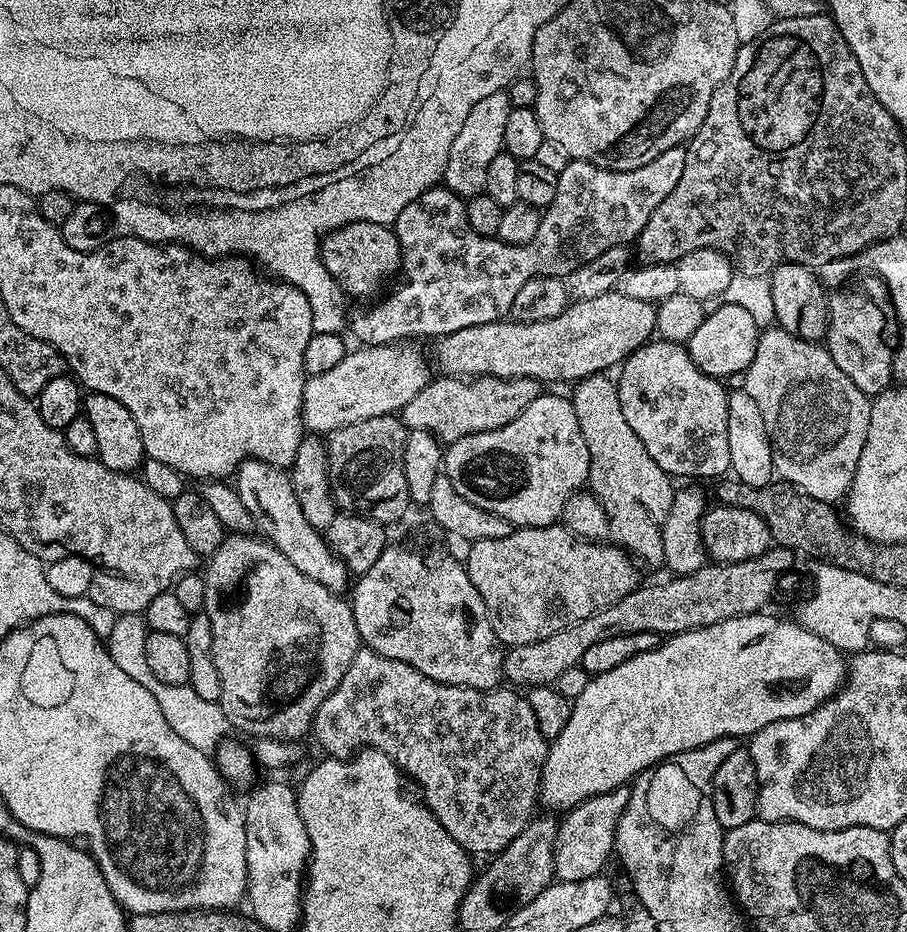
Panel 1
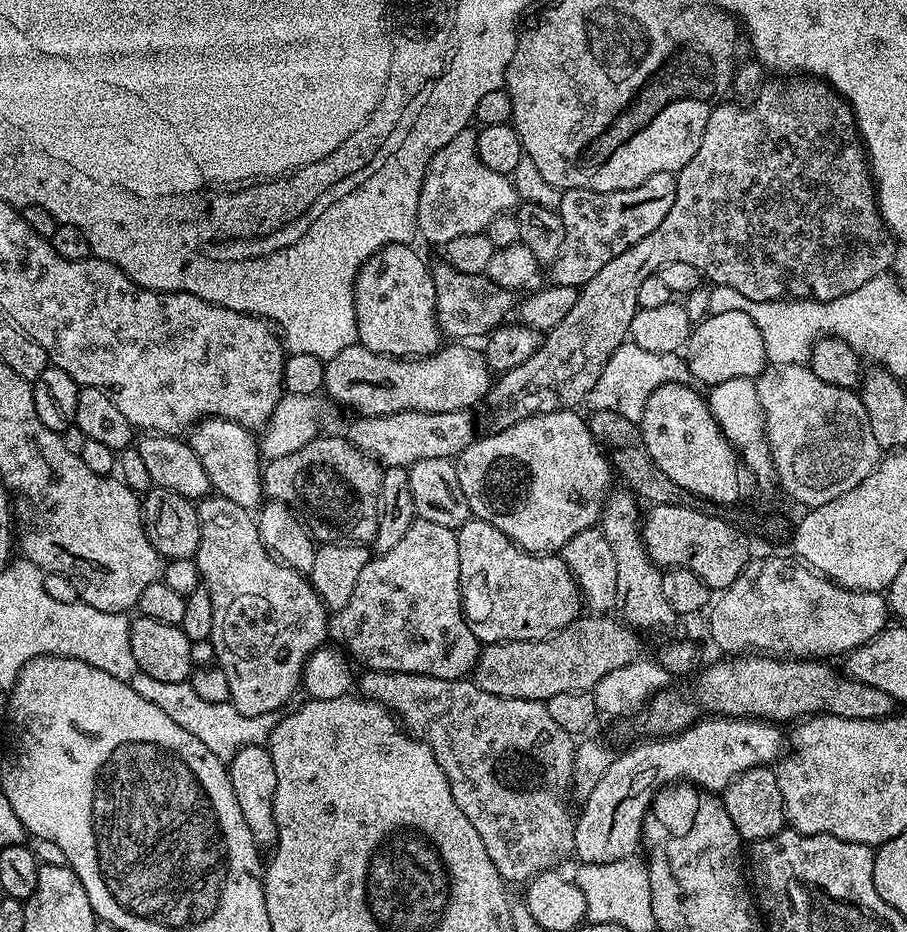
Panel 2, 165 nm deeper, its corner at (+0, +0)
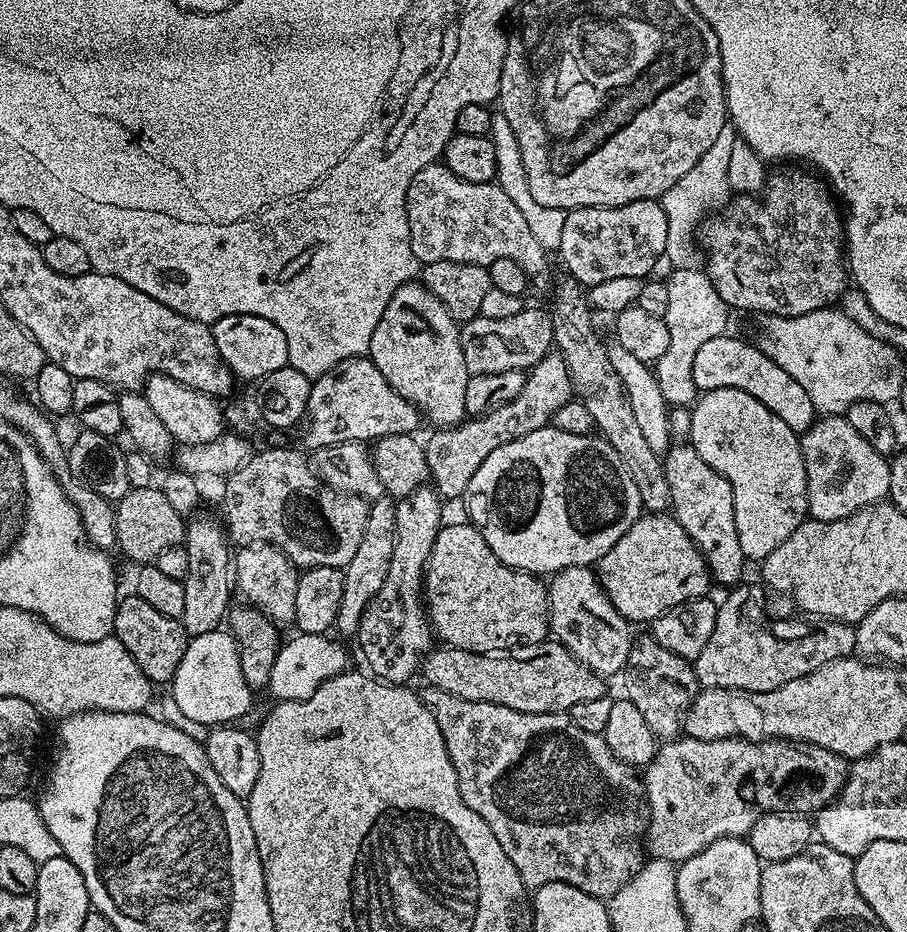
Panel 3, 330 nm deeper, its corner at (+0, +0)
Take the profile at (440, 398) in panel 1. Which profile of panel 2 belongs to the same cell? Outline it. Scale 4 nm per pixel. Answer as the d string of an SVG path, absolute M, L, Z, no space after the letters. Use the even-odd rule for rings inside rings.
M399 412L381 416L356 416L346 431L346 439L357 452L373 456L384 468L408 468L422 458L455 458L477 439L473 413Z

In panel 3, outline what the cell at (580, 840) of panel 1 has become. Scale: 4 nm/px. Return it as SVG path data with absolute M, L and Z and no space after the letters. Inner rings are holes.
M684 734L661 743L656 757L643 769L646 785L646 852L654 860L679 862L706 850L710 842L727 836L747 837L748 831L767 812L815 814L840 795L848 777L849 761L822 746L794 740L741 740L739 736L699 740Z

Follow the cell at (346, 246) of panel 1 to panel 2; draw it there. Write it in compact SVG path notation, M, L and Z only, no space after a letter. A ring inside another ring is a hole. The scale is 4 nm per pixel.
M387 244L380 248L370 257L360 268L360 273L356 276L356 289L354 290L354 302L356 303L356 338L363 348L374 350L378 354L387 356L398 356L401 358L419 358L421 356L433 356L442 346L442 333L440 323L436 321L436 291L434 290L434 278L432 268L418 253L415 247L406 244Z

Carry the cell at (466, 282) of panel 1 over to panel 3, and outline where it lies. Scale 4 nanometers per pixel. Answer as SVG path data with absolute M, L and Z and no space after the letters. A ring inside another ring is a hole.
M639 200L626 206L613 208L573 208L564 217L562 226L564 240L558 255L568 267L567 275L581 286L591 286L598 282L610 282L610 278L644 278L661 262L667 246L667 220L660 200Z

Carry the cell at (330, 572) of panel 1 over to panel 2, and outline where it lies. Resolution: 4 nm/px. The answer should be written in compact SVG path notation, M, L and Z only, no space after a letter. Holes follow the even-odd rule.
M210 416L191 429L190 443L206 470L206 478L210 478L215 495L230 498L230 502L238 502L238 506L249 510L261 507L265 499L262 457L257 437L249 429L238 422Z

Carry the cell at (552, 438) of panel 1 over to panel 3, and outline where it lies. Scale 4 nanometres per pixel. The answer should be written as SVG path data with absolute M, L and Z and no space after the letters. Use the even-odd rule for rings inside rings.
M553 426L539 428L534 430L534 434L526 434L526 438L518 438L514 442L506 442L506 446L498 446L498 450L494 450L494 454L490 454L490 458L486 458L486 462L482 462L482 466L478 466L478 470L474 470L474 478L470 478L470 486L464 492L462 503L468 507L467 519L476 525L482 538L486 538L486 546L490 546L490 550L494 550L494 554L503 564L523 572L537 574L545 574L544 572L555 574L570 566L595 565L612 549L614 542L618 542L618 538L622 538L622 534L626 534L626 530L630 530L630 526L634 526L634 522L642 515L638 488L635 486L629 470L622 464L617 450L614 450L614 446L600 434L579 436L578 434L568 434Z

